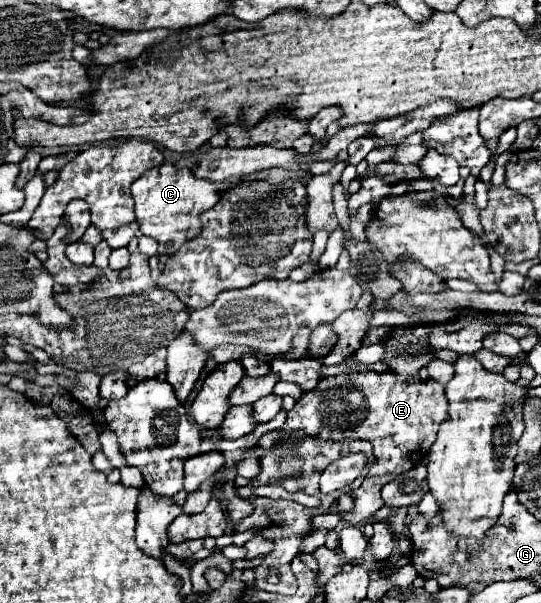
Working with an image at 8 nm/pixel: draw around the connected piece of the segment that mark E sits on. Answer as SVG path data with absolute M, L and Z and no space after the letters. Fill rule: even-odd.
M358 372L322 378L312 392L304 392L294 404L284 426L264 434L258 444L270 450L284 436L294 432L304 432L306 436L324 440L368 440L374 448L376 464L370 468L362 485L349 493L354 498L354 508L350 512L340 512L344 522L360 526L384 506L380 486L394 480L398 474L408 472L428 454L428 448L434 444L436 432L446 418L448 400L444 396L444 386L436 380L422 382L418 376L406 378L392 372Z

